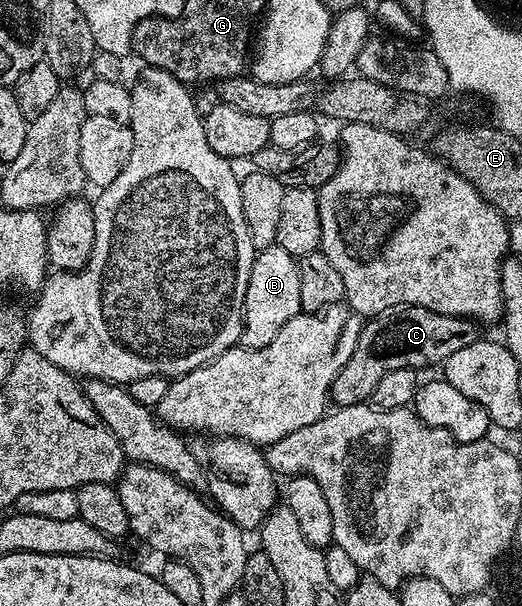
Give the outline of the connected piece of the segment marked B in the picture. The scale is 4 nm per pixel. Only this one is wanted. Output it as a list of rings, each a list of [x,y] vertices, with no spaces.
[[[275,245],[257,250],[256,260],[250,269],[250,281],[246,285],[244,302],[244,328],[240,334],[239,346],[262,349],[278,337],[278,329],[286,325],[295,315],[301,314],[300,269],[297,260],[286,249]]]

